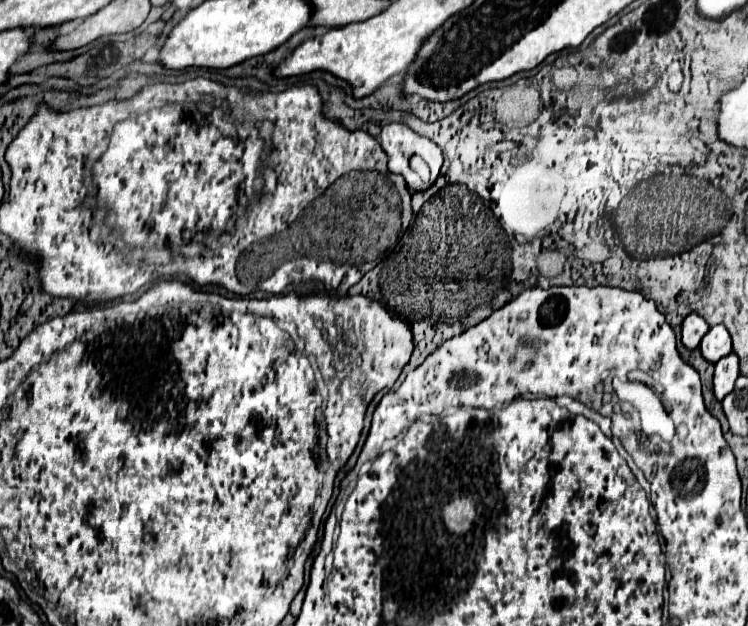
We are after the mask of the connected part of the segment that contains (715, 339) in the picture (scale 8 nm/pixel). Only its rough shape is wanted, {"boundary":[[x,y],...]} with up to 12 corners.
{"boundary":[[712,326],[700,342],[700,352],[716,364],[732,352],[728,330]]}

